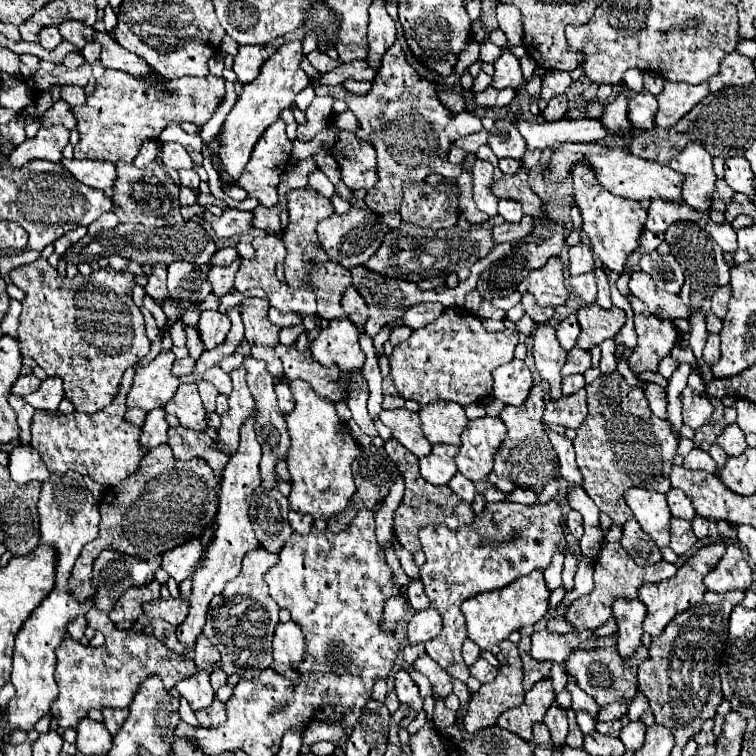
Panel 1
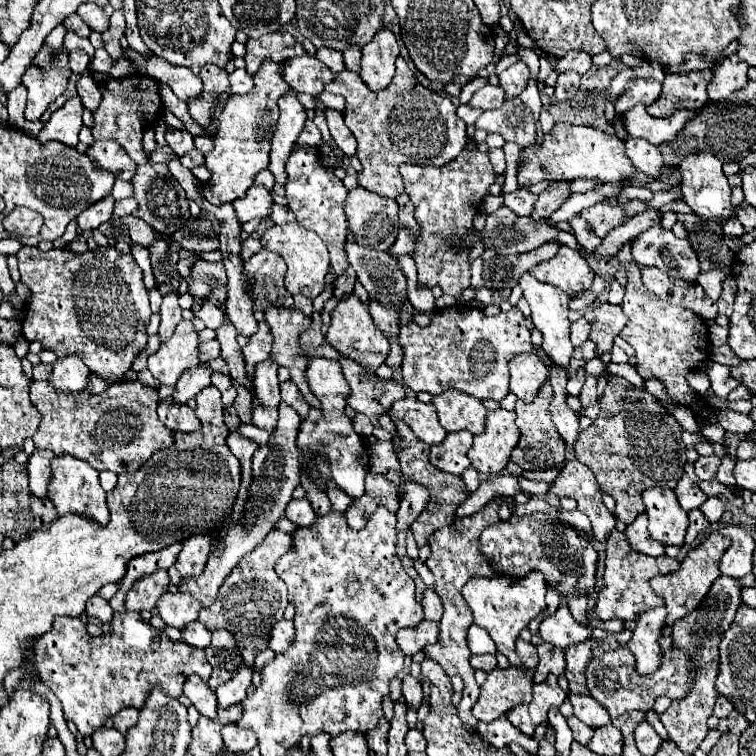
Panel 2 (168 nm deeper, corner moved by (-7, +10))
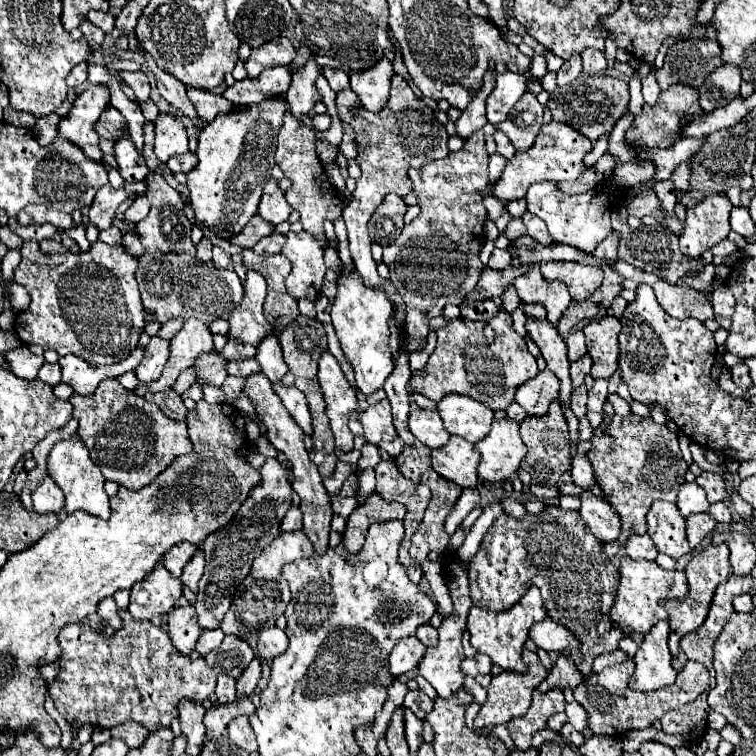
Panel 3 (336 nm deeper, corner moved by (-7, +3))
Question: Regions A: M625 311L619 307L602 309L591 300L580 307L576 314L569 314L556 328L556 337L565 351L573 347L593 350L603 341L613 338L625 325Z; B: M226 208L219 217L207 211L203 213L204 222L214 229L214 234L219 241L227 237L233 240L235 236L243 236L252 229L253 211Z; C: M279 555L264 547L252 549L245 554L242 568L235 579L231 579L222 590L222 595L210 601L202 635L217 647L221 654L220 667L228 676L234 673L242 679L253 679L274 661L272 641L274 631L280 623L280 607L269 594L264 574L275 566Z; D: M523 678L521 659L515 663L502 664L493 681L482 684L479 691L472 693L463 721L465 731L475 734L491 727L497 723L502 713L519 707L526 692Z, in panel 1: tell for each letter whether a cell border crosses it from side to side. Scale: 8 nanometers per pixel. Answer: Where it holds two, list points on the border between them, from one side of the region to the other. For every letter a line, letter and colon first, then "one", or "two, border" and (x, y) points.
A: two, border (576, 314), (580, 327), (575, 341), (576, 345)
B: one
C: one
D: one

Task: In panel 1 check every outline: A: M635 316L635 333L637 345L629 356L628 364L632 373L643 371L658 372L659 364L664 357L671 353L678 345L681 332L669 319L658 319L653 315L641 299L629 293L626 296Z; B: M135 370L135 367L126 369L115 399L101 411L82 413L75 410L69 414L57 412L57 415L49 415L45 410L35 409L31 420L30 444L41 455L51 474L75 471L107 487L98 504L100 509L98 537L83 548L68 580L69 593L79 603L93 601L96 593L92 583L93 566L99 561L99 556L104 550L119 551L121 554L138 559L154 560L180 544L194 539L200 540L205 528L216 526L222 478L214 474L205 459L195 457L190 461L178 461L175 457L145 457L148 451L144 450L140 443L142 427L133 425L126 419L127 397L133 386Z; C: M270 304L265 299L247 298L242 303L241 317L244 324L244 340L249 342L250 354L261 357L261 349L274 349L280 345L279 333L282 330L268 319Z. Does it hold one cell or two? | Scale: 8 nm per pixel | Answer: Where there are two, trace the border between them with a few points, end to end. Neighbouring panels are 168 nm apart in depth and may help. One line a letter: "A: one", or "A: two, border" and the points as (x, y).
A: one
B: two, border (145, 457), (131, 474), (116, 484), (107, 487)
C: one

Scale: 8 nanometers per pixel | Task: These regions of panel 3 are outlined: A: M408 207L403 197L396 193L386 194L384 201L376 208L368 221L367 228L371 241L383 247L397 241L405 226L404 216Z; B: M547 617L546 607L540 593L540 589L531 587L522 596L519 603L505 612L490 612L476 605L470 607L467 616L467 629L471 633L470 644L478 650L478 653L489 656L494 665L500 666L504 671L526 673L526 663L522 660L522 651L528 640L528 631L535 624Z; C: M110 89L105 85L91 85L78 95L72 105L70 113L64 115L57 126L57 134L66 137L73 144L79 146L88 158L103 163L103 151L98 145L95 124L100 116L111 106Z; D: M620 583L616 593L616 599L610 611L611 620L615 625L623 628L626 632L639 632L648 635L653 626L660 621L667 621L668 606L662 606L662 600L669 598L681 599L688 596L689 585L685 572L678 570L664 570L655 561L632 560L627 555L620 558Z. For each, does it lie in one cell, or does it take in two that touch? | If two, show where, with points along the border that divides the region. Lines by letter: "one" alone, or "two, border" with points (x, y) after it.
A: one
B: one
C: one
D: one

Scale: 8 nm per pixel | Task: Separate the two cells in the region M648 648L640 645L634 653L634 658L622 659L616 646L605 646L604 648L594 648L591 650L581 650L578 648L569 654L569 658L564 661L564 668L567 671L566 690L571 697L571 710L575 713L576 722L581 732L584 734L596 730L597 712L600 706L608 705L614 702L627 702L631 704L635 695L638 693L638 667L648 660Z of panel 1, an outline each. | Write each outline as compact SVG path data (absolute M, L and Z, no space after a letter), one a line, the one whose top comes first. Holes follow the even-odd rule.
M642 644L637 648L636 653L634 653L634 658L630 659L622 659L619 652L617 652L616 646L605 646L604 648L594 648L586 651L578 648L576 651L572 651L569 654L569 658L564 661L564 668L574 677L578 687L585 691L590 698L593 698L597 705L604 706L614 702L627 702L627 704L631 704L638 693L638 667L645 660L648 660L648 656L648 648Z
M567 672L566 690L571 697L571 710L575 713L576 722L581 732L584 734L591 733L596 730L597 712L600 706L590 698L585 691L578 687L574 677Z

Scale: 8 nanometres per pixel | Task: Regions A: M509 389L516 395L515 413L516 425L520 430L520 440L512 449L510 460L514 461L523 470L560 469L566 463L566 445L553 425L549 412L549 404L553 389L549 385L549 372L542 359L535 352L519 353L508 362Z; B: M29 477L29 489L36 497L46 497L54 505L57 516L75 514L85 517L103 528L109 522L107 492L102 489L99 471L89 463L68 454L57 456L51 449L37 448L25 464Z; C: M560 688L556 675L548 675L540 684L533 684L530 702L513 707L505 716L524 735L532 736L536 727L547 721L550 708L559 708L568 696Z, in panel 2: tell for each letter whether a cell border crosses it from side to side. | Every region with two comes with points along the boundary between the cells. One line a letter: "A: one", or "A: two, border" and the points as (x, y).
A: two, border (548, 380), (539, 387), (531, 401), (517, 400)
B: two, border (55, 454), (50, 464), (50, 477), (46, 486), (46, 496)
C: one

